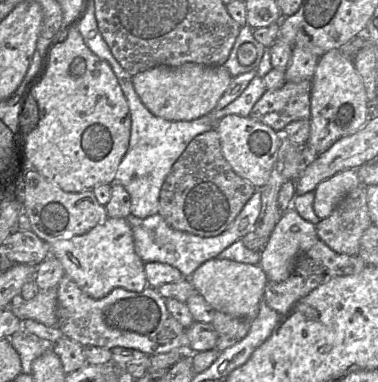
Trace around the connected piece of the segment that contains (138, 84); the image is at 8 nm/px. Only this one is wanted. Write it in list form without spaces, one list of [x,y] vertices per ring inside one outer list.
[[[185,63],[178,67],[157,66],[132,76],[136,93],[145,107],[155,116],[169,121],[191,121],[216,109],[233,77],[222,66]]]

